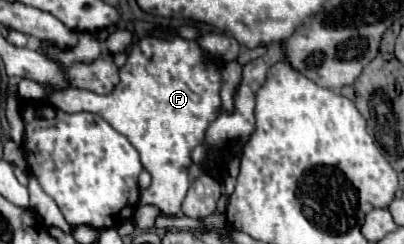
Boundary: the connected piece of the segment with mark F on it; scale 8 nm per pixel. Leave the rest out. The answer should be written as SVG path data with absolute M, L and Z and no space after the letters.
M144 36L132 46L128 62L120 68L120 84L108 96L66 88L52 92L46 102L66 112L86 110L106 118L138 150L144 168L152 174L150 188L140 192L140 204L154 204L164 214L176 216L190 186L190 152L202 144L208 124L222 106L220 68L194 40Z

